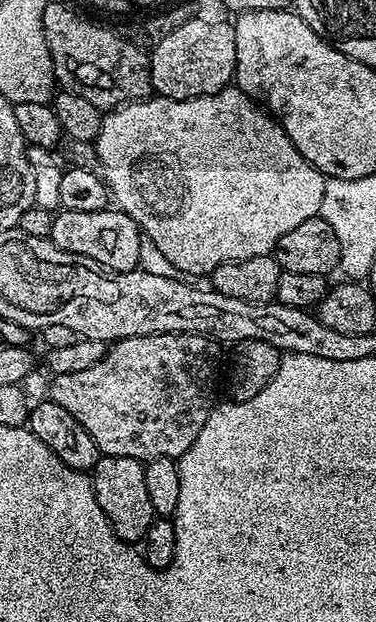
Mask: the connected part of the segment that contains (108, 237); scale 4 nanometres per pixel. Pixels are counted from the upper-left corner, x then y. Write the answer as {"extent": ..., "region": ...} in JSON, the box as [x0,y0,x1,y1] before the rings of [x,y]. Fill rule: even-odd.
{"extent":[48,207,143,272],"region":[[[108,207],[94,212],[58,211],[54,215],[48,239],[52,240],[55,246],[59,246],[59,250],[67,250],[71,254],[83,254],[99,262],[102,268],[108,271],[131,272],[139,265],[139,246],[143,233],[126,212]]]}

